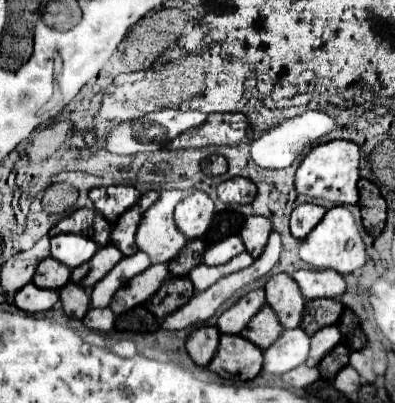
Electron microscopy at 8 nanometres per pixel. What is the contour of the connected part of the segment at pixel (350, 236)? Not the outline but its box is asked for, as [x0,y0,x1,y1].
[299,207,367,275]

